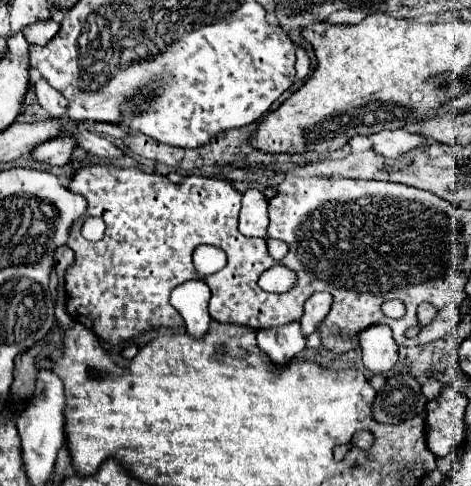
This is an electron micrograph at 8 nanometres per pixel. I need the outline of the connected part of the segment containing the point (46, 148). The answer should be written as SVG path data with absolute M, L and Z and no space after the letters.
M61 135L61 137L55 137L43 145L39 145L35 151L33 151L33 157L37 161L47 161L51 165L67 165L71 161L71 155L73 151L77 149L77 141L75 137L71 135Z

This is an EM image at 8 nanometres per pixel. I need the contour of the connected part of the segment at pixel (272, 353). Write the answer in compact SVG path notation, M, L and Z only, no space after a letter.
M299 321L257 331L257 345L277 365L289 363L301 349L305 349L305 343L307 343L307 337L303 335Z

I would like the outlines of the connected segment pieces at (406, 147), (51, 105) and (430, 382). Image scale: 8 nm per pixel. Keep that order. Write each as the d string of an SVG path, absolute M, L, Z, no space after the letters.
M405 129L397 131L379 131L369 137L373 141L373 151L383 157L399 157L423 143L421 135L409 133Z
M43 77L33 83L33 89L35 89L35 95L37 95L39 105L41 105L49 115L53 115L53 117L65 115L67 101L65 101L63 95L59 95L59 91L55 91Z
M427 379L427 381L423 383L423 395L425 395L427 399L435 399L441 391L443 391L443 383L437 381L437 379Z

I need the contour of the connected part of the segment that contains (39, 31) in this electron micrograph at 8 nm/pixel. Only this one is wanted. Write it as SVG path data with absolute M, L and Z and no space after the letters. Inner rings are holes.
M41 21L41 23L33 23L25 29L27 33L27 39L31 45L45 45L49 43L61 29L61 23L59 21ZM47 39L47 41L45 41ZM39 41L45 41L45 43L39 43Z

